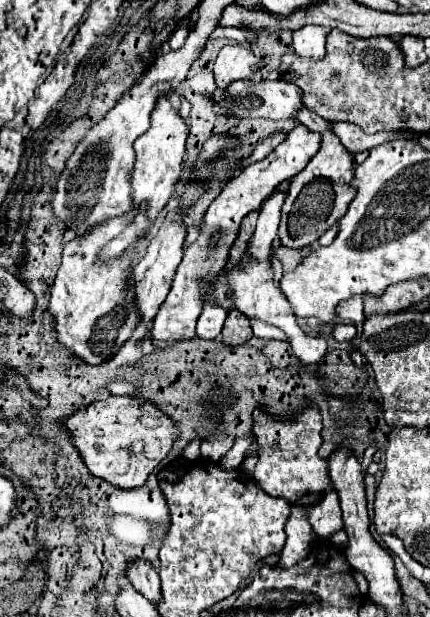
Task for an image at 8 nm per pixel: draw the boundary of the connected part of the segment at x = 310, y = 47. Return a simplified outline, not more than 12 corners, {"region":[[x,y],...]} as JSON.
{"region":[[327,29],[293,31],[293,49],[305,59],[325,57]]}

